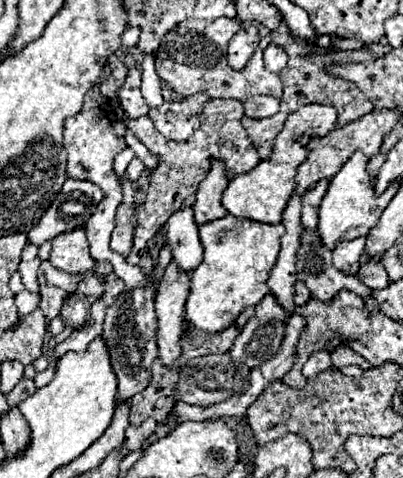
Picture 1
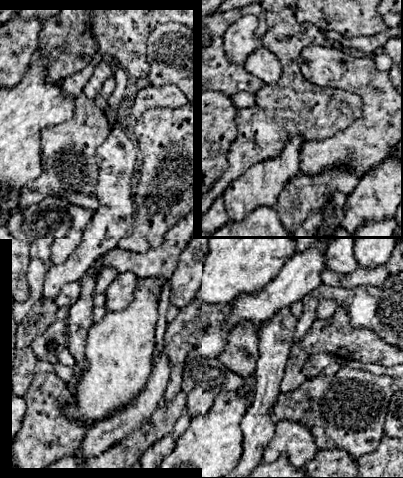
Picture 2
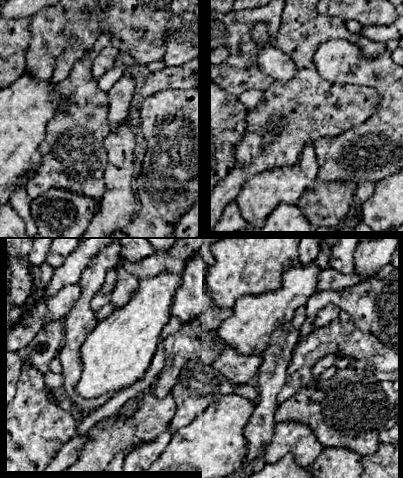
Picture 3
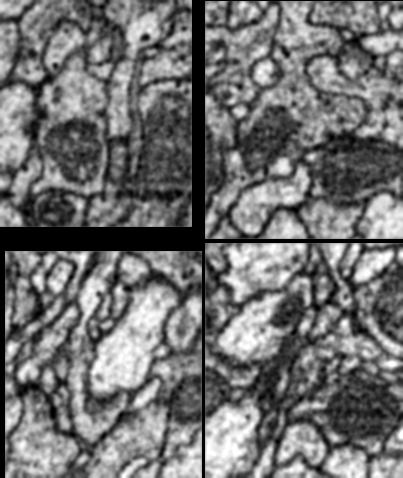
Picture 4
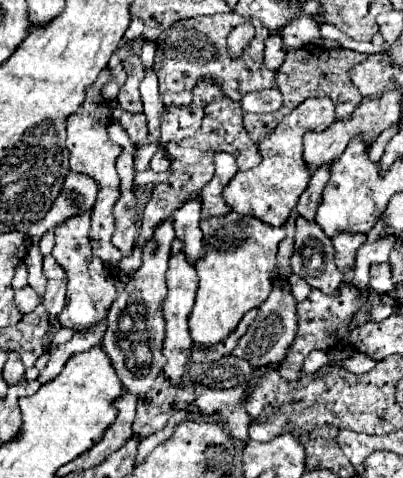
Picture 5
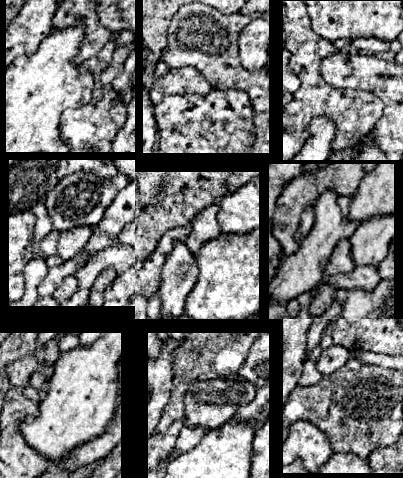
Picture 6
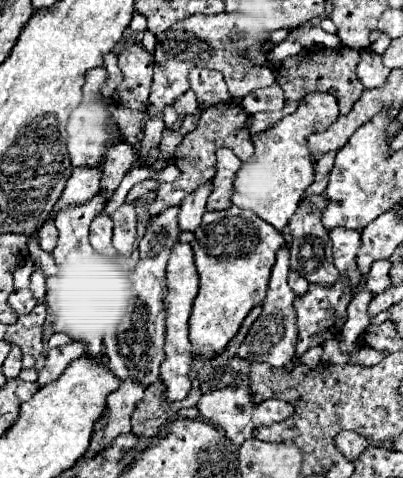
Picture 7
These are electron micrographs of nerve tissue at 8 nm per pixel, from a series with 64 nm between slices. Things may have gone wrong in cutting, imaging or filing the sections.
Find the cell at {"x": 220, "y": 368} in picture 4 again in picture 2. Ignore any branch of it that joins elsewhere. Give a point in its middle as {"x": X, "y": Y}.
{"x": 241, "y": 356}

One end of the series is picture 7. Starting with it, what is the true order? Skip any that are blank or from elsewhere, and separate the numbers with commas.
7, 5, 1, 6, 2, 3, 4

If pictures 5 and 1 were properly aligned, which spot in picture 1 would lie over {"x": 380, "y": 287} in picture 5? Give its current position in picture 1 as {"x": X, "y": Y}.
{"x": 376, "y": 288}

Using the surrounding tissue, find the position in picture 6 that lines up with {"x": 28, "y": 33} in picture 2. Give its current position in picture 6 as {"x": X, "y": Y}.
{"x": 35, "y": 24}

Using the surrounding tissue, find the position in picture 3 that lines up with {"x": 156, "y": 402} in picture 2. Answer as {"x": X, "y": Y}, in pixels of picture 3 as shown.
{"x": 145, "y": 405}

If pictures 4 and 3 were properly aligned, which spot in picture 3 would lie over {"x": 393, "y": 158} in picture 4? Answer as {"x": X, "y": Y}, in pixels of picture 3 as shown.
{"x": 401, "y": 149}

